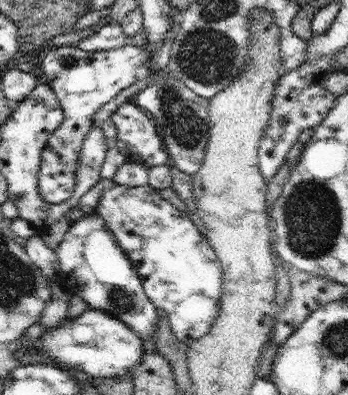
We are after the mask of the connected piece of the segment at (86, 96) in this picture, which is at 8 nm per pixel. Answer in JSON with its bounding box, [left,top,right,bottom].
[37,44,153,204]

